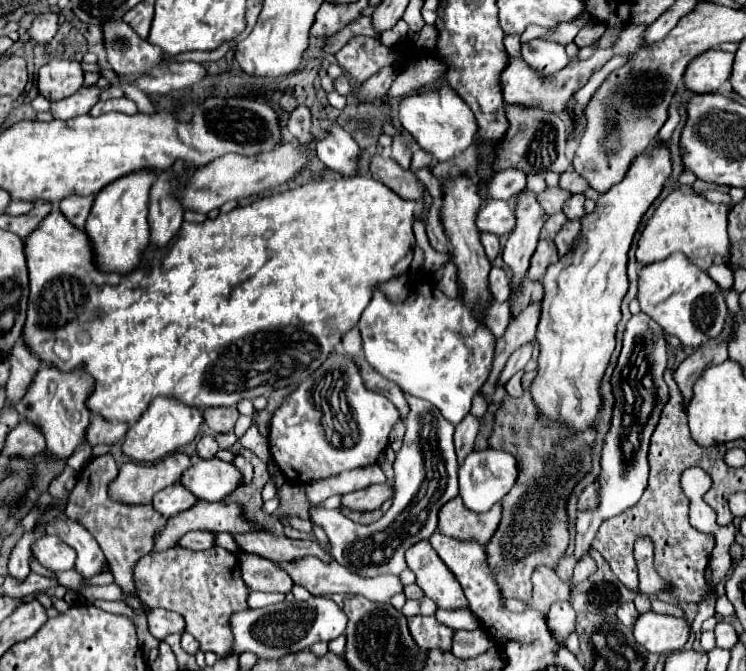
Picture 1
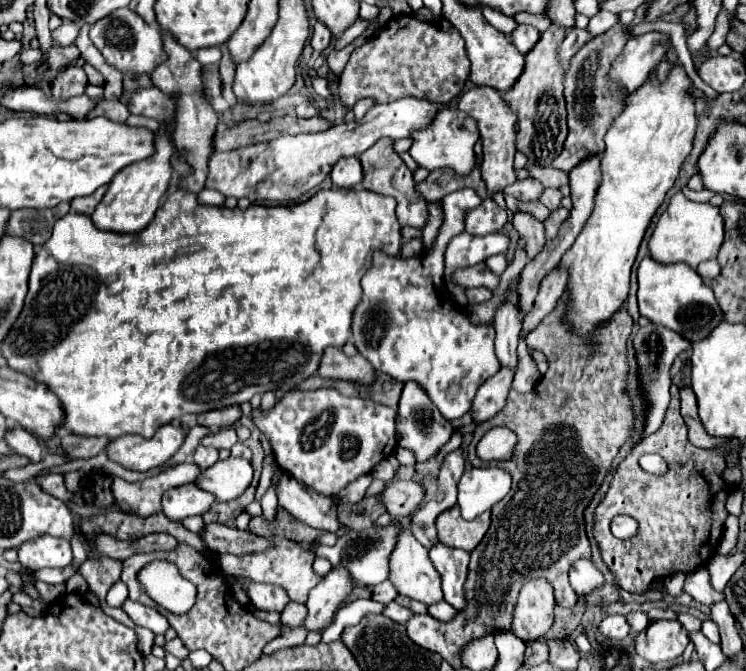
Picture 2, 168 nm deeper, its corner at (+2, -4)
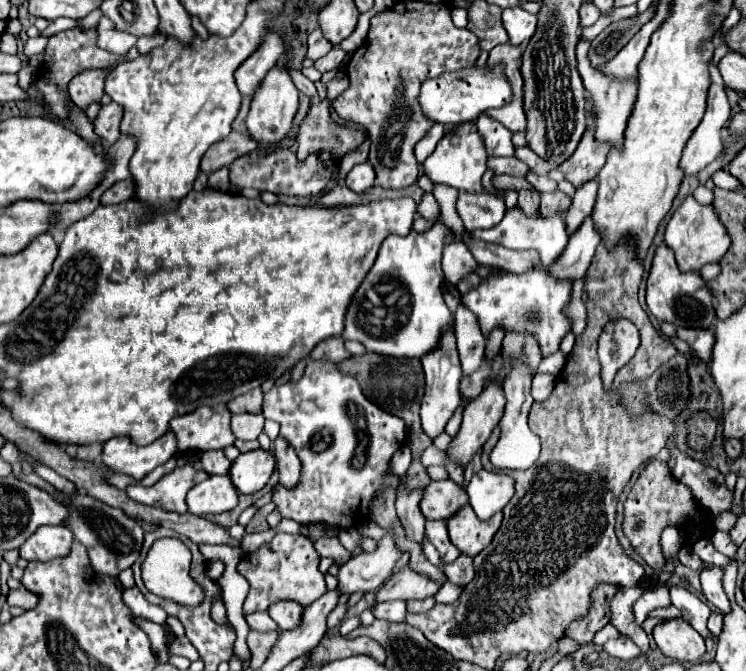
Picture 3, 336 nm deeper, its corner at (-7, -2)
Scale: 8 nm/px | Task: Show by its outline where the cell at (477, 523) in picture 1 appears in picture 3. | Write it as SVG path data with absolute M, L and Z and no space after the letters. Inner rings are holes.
M464 506L458 514L454 514L446 526L448 526L448 536L450 542L468 556L476 556L482 552L498 532L502 522L502 512L494 514L488 522L480 520L472 506Z

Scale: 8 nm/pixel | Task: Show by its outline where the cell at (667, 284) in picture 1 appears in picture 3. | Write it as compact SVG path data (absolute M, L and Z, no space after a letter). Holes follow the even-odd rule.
M664 242L656 248L652 268L646 280L646 306L652 316L660 322L672 322L674 326L686 328L712 328L716 322L716 308L710 296L710 290L702 282L698 272L680 272L674 260L672 248Z

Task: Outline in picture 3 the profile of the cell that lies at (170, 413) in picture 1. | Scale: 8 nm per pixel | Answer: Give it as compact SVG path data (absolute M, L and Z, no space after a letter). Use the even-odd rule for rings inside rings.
M172 432L164 434L148 446L136 446L134 442L128 442L128 438L116 436L104 444L100 460L110 470L140 480L156 466L168 462L176 452L176 436Z

